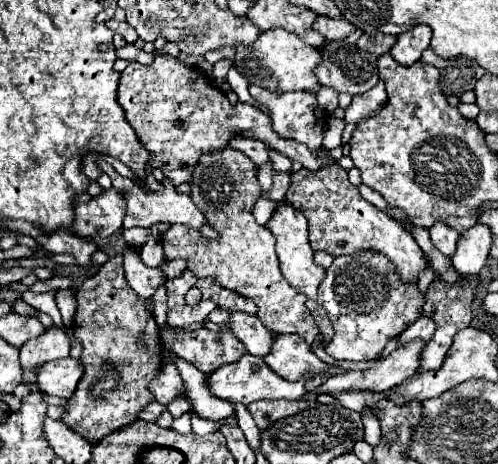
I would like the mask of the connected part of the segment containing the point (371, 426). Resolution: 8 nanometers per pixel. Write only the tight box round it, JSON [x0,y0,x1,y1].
[362,415,380,447]

